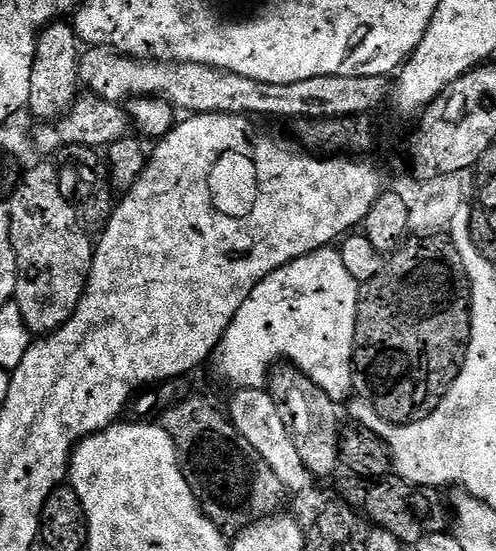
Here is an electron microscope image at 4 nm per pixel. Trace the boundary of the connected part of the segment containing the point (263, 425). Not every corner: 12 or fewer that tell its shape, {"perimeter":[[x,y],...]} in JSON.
{"perimeter":[[237,388],[226,412],[289,493],[314,477],[271,392]]}

